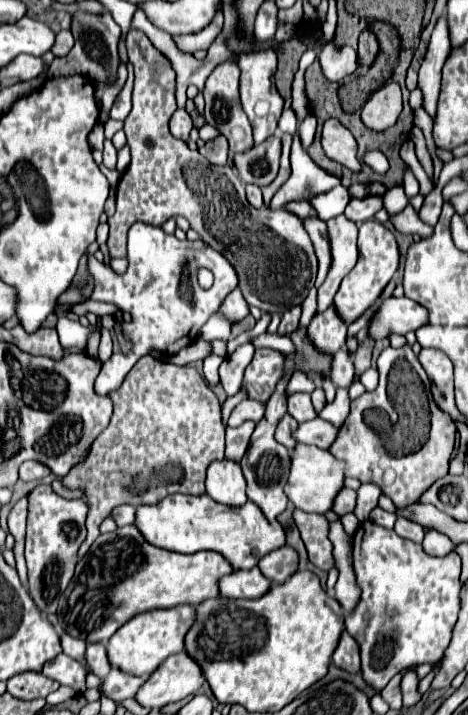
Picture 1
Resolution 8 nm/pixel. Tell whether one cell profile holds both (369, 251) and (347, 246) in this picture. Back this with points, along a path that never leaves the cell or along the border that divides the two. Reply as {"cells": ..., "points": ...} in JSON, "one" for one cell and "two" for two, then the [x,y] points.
{"cells":"two","points":[[333,304],[334,297],[344,277],[358,263],[358,257],[360,257],[358,249],[359,226]]}

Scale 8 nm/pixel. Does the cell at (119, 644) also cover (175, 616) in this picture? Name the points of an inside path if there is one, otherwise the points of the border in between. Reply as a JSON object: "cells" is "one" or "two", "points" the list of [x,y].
{"cells":"one","points":[[154,641],[164,627]]}

